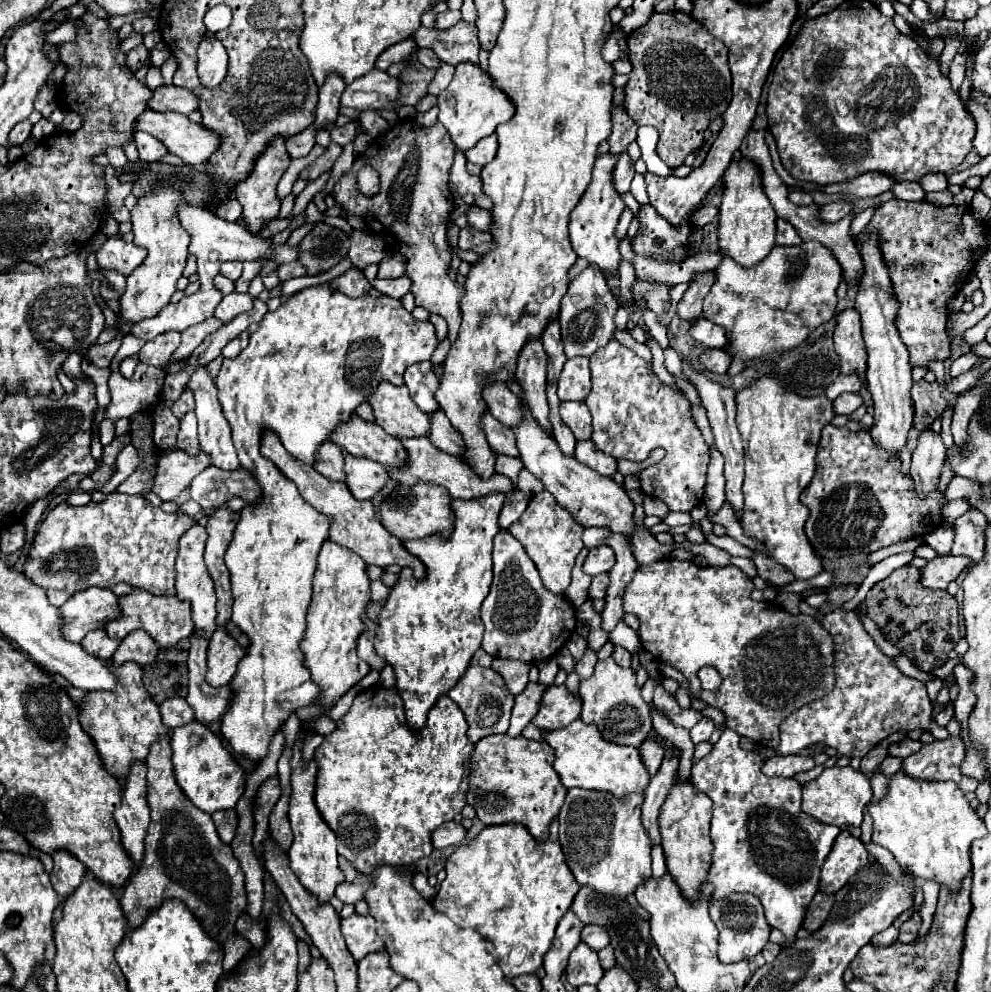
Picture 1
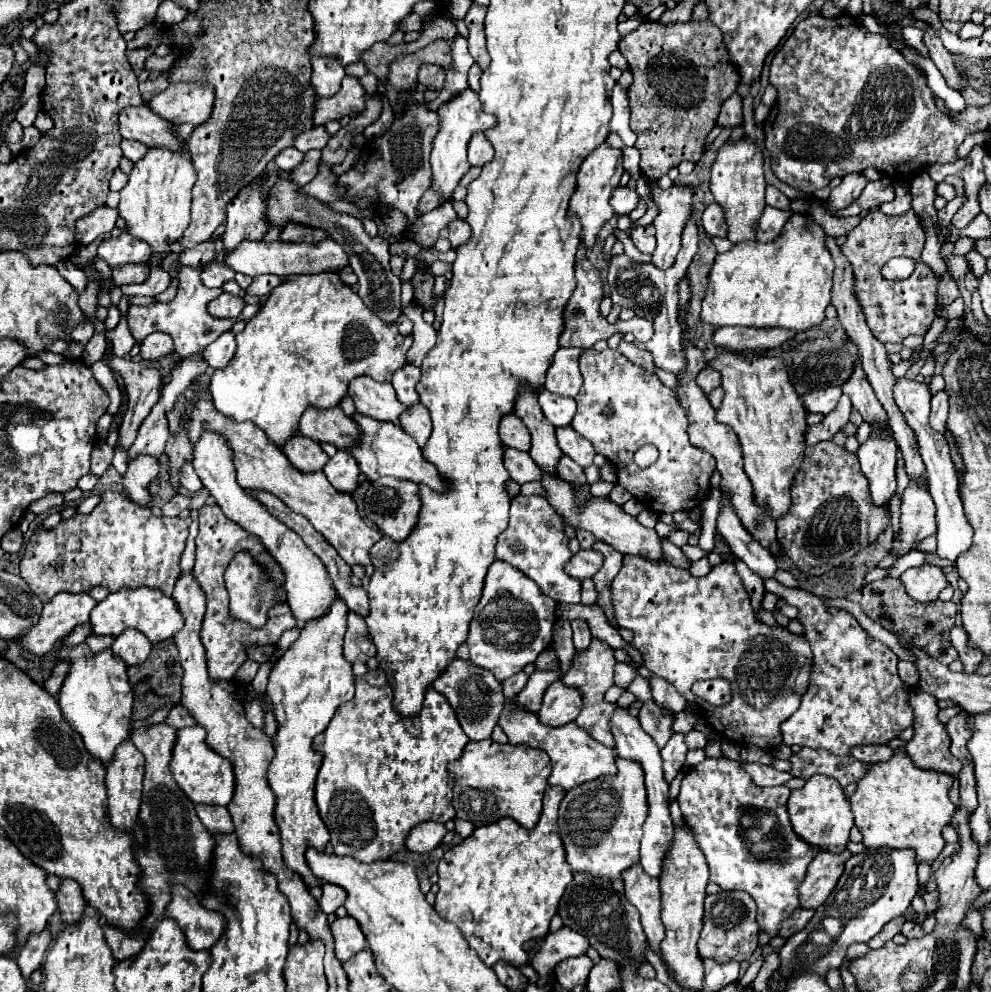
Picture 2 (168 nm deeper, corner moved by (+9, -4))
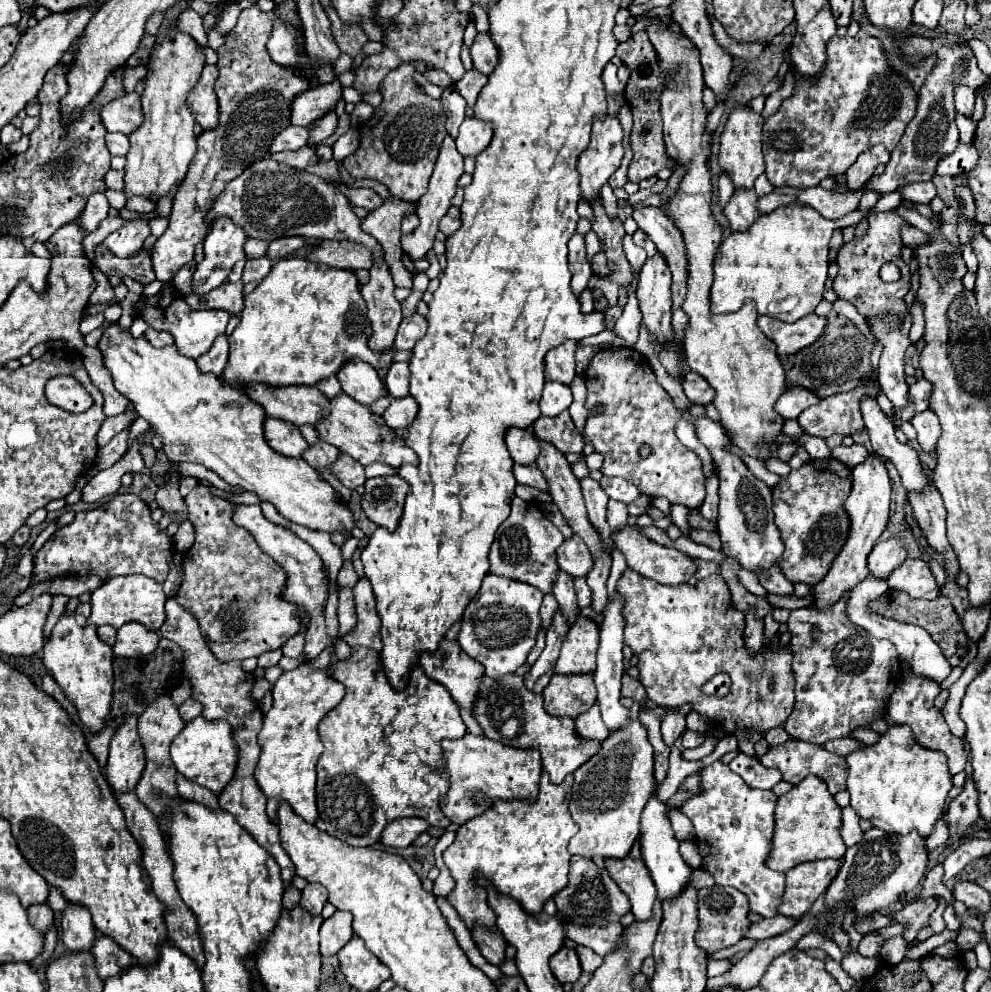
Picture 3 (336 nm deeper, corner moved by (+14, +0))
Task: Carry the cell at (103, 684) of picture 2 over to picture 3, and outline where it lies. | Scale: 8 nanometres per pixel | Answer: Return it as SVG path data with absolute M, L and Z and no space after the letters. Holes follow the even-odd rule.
M79 614L61 616L51 632L51 640L43 648L43 664L75 706L77 716L91 734L105 728L105 718L113 706L113 652L111 646L97 638L97 630Z

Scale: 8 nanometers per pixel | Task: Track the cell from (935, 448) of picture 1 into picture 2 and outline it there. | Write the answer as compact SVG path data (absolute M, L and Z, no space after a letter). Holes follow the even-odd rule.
M910 482L900 508L900 534L894 540L890 554L900 558L932 534L936 534L936 508L932 496L926 488L920 488L920 484Z

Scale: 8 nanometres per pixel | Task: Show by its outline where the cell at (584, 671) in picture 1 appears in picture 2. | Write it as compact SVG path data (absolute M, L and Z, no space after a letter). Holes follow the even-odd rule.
M572 620L572 632L574 632L574 646L578 652L586 650L592 636L590 636L590 630L588 630L588 624L584 620Z

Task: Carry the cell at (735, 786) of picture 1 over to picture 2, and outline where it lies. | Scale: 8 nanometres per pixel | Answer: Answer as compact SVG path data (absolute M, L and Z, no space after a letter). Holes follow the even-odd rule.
M706 758L704 762L688 768L682 778L682 788L678 796L678 804L684 816L684 822L690 826L702 854L706 856L706 864L710 868L710 882L718 884L722 890L744 890L758 904L756 922L770 936L778 934L780 924L798 908L798 884L804 880L806 866L816 856L816 848L808 846L800 840L788 820L786 800L790 790L786 786L760 788L750 776L740 768L740 764L728 758Z

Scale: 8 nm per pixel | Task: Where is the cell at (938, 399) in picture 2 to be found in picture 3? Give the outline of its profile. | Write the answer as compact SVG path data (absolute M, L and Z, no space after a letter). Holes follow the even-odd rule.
M925 410L925 412L919 412L911 424L915 426L917 430L917 440L921 444L923 450L933 450L939 436L941 436L941 426L939 426L939 420L937 420L937 414L933 410Z

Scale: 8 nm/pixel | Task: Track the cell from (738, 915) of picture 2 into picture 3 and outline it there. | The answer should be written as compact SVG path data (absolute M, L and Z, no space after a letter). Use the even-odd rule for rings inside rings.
M711 886L699 890L699 928L695 932L695 942L701 950L705 950L709 956L735 946L741 938L745 938L751 922L747 918L749 914L749 900L745 894L731 886Z

